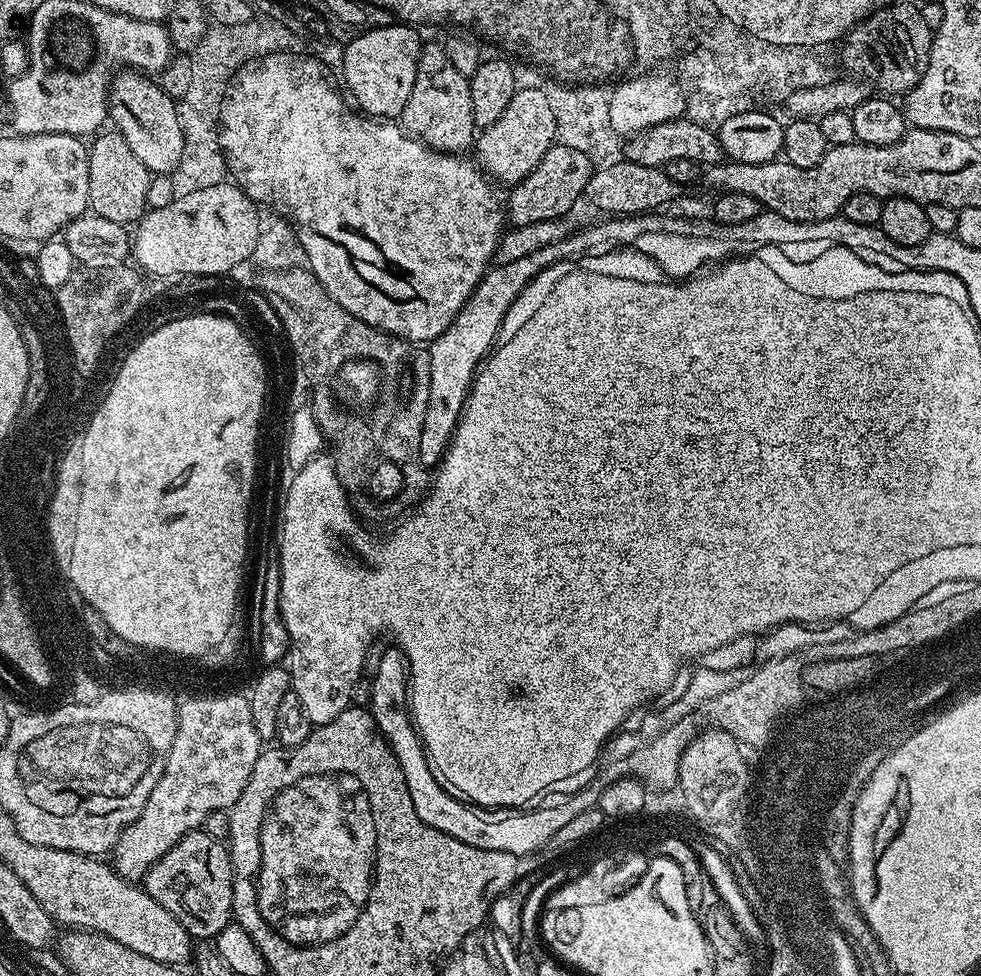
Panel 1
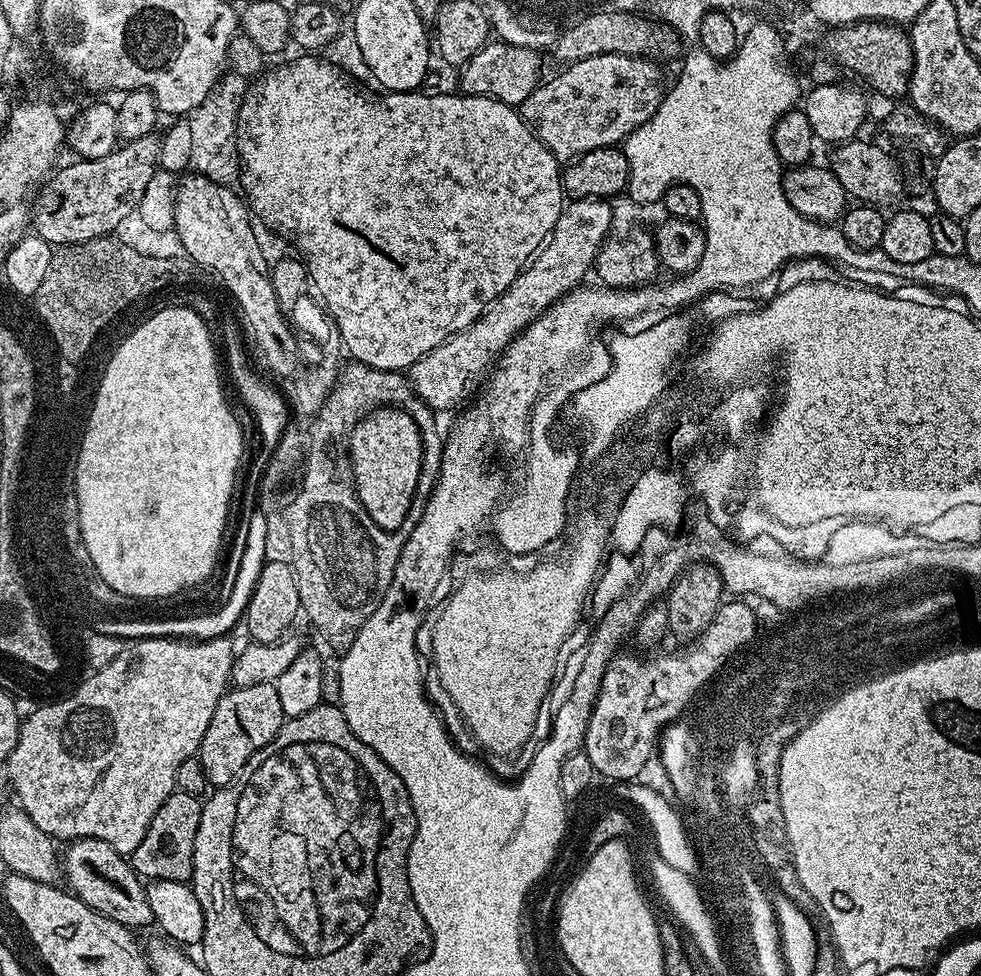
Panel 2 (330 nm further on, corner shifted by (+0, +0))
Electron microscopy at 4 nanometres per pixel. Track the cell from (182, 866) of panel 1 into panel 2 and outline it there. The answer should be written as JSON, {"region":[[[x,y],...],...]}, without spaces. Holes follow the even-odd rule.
{"region":[[[179,790],[171,792],[158,806],[158,814],[146,830],[146,838],[130,854],[133,871],[145,881],[169,880],[170,882],[188,882],[192,878],[194,866],[194,838],[198,834],[198,822],[202,800],[200,796],[191,796]]]}

